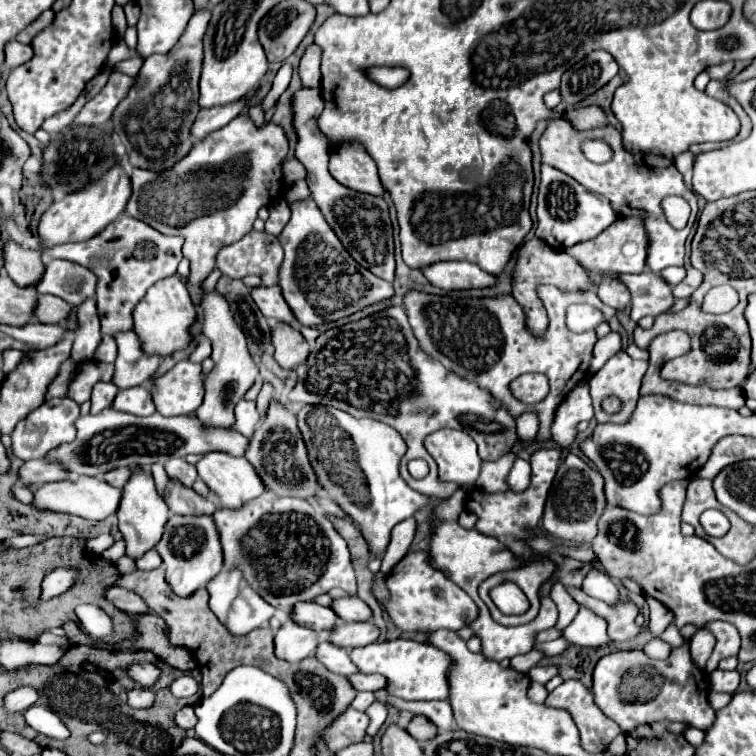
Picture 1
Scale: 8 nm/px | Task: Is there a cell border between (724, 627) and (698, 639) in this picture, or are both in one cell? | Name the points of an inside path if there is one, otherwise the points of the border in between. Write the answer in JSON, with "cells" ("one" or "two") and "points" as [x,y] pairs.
{"cells":"two","points":[[705,629],[712,631],[712,634],[716,637],[717,640],[716,647],[713,649],[711,659],[707,663],[705,670]]}

